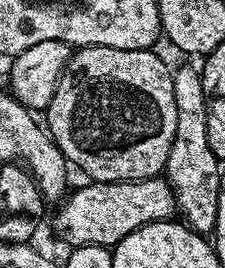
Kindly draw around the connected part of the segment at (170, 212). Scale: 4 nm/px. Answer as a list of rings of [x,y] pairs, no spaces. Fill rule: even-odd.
[[[164,176],[143,179],[142,181],[93,181],[85,184],[89,185],[75,190],[74,193],[72,190],[56,206],[56,209],[58,208],[57,214],[53,217],[58,231],[61,232],[62,239],[70,241],[70,246],[73,247],[78,245],[104,245],[106,247],[118,245],[127,235],[131,235],[131,231],[156,221],[168,221],[178,212],[173,189]]]

